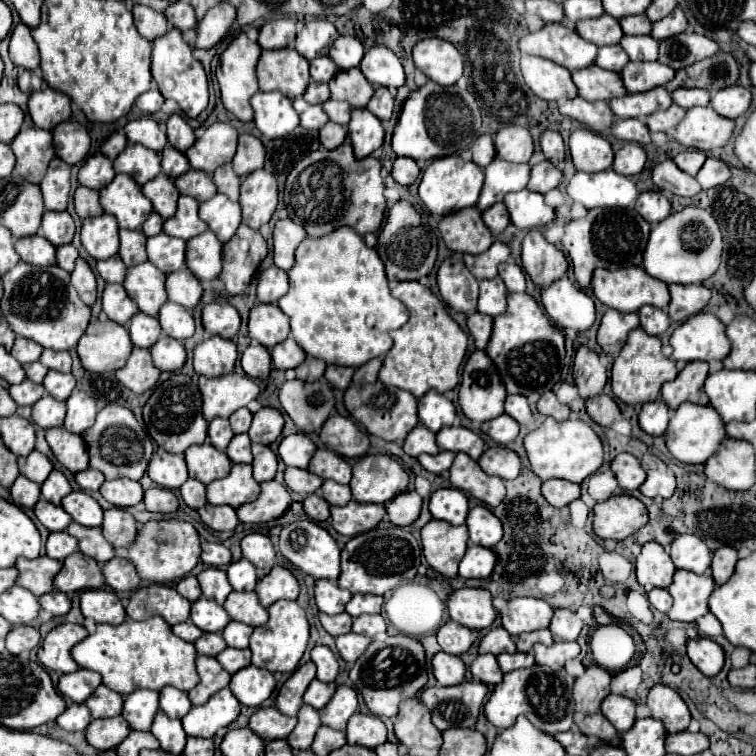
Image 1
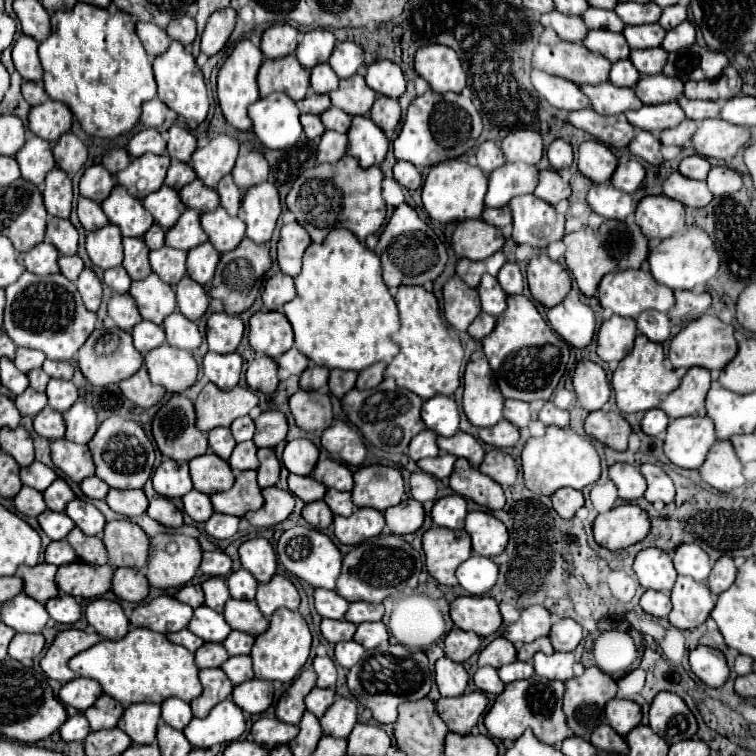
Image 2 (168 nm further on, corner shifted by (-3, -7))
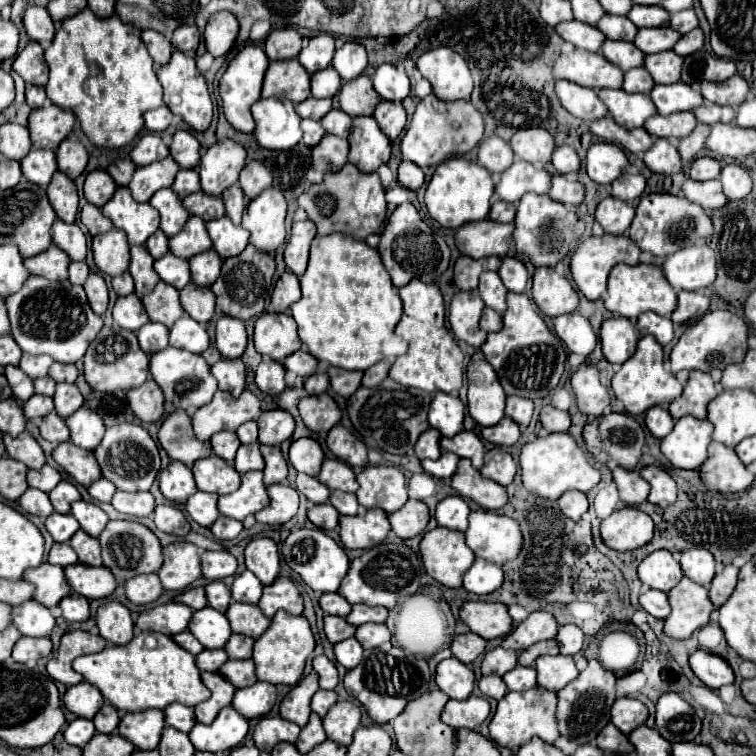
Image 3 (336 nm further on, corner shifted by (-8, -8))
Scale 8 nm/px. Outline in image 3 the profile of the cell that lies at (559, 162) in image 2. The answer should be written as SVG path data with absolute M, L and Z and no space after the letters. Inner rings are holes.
M561 145L561 147L557 147L557 149L553 151L553 159L551 159L551 161L553 161L557 173L561 173L561 175L575 173L575 171L579 169L579 165L581 165L579 155L577 155L575 149L569 147L569 145Z

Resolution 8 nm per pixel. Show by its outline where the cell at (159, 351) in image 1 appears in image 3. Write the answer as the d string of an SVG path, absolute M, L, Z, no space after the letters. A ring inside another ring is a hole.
M167 347L159 353L153 353L151 361L149 361L149 371L151 371L151 377L155 379L155 383L161 387L161 391L165 395L167 407L183 409L189 415L193 415L195 409L209 403L211 397L217 391L217 381L211 375L211 369L205 363L205 359L201 355L195 355L195 353L189 353L189 351L183 351L183 349Z

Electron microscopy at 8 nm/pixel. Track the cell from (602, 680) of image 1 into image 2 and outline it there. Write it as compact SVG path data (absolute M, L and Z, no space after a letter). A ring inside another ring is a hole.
M592 666L586 668L582 676L566 680L564 686L562 710L566 714L566 724L574 736L588 738L594 728L606 722L604 706L616 696L616 682Z

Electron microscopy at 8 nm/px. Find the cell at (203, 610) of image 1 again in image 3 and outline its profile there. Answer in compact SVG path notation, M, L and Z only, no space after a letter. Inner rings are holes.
M203 607L193 613L193 619L189 621L189 631L207 649L225 647L225 643L229 641L231 633L233 633L227 617L211 607Z

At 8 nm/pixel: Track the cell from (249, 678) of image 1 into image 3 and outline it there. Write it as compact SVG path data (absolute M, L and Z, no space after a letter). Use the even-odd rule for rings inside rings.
M257 681L251 687L237 689L231 705L245 719L259 719L259 717L265 717L271 711L271 707L275 705L275 701L277 701L275 685Z

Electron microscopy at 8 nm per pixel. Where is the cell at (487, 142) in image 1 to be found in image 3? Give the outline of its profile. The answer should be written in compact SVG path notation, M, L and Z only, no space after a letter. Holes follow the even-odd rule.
M499 137L483 139L479 145L479 163L491 173L501 173L513 163L513 151L509 143Z

